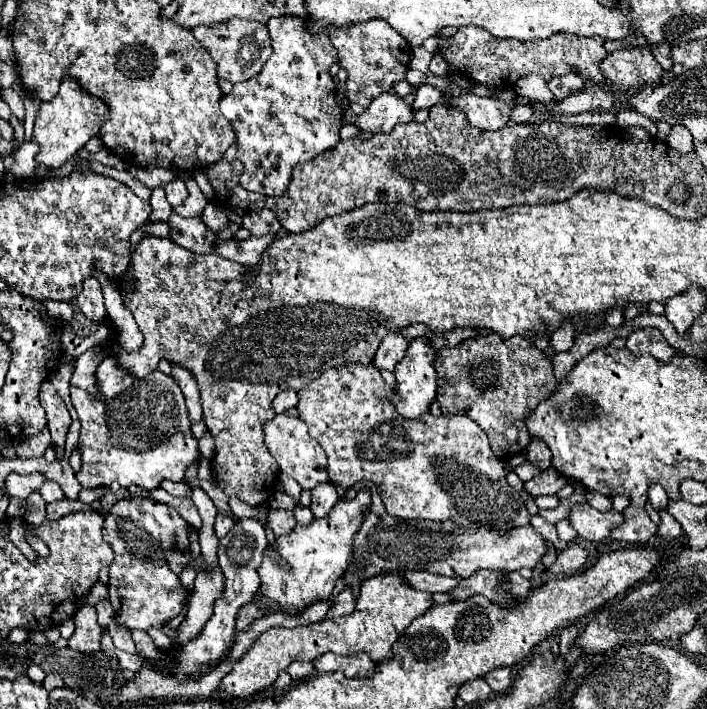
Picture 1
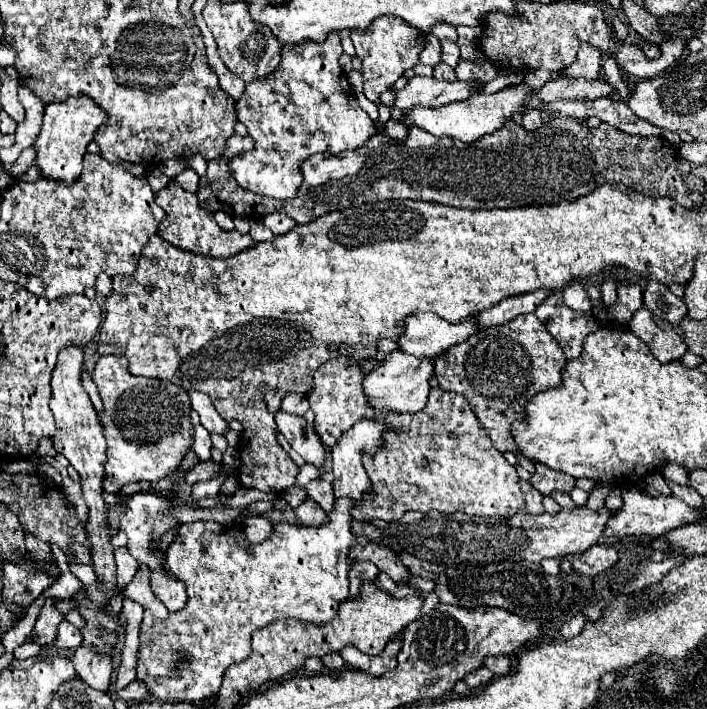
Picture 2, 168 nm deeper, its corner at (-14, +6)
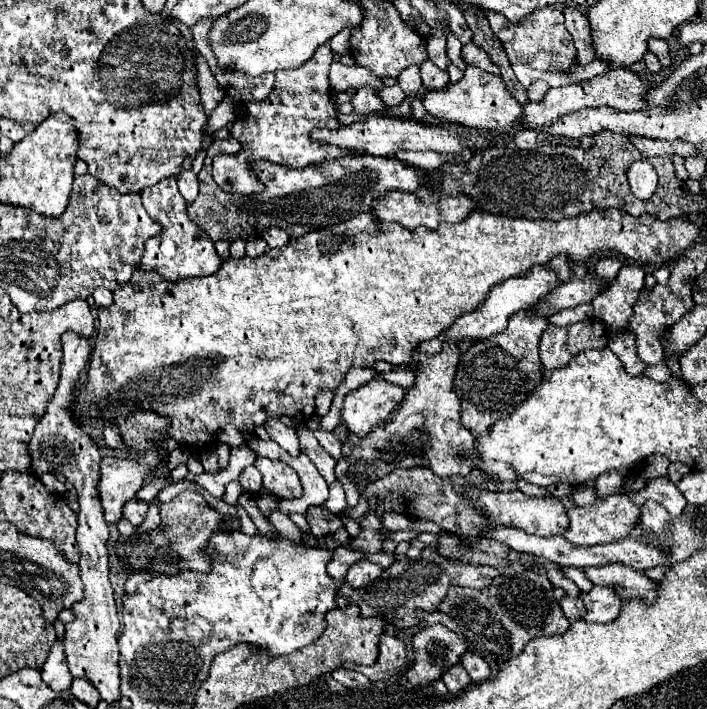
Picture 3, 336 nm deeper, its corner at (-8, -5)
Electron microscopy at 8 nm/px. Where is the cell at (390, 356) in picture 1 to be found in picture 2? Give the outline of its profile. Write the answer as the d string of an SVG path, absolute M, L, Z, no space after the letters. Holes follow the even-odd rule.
M418 313L406 319L406 329L398 345L406 353L414 353L416 349L420 349L420 357L424 355L432 359L442 351L450 349L452 345L466 341L476 331L478 323L474 315L458 325L452 325L448 321L442 321L434 313Z

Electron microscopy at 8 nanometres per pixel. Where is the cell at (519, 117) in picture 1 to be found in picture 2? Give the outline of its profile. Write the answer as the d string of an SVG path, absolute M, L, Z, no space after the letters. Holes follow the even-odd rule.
M532 109L532 111L528 111L528 113L522 117L522 127L524 127L526 131L536 131L540 125L542 125L540 109Z

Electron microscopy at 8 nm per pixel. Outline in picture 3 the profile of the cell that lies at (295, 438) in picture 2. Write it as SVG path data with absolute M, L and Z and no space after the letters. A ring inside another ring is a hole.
M268 418L264 422L264 428L270 434L270 438L278 446L282 446L290 456L300 456L300 444L298 444L298 436L296 436L296 430L294 428L286 426L278 418Z

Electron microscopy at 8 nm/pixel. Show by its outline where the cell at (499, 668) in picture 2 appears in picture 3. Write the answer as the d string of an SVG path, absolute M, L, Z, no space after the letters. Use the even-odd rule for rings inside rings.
M468 650L468 654L460 660L460 664L468 670L468 674L470 674L470 678L474 682L484 682L484 680L490 678L490 666L488 666L488 662L480 654L476 654L472 650Z

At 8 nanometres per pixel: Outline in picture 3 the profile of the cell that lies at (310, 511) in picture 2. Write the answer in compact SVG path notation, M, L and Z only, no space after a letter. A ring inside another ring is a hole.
M312 506L312 508L308 508L306 520L308 520L308 524L310 524L310 532L314 534L314 538L322 538L322 536L326 536L326 534L330 534L330 532L334 532L334 530L338 530L338 528L344 526L340 516L328 512L328 510L322 508L322 506Z

